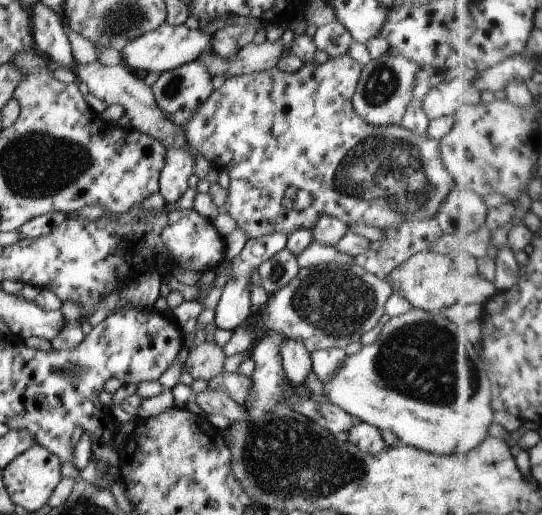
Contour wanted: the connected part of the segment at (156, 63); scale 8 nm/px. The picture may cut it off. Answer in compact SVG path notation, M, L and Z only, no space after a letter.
M164 22L154 31L136 36L130 40L122 50L124 65L136 74L167 72L181 65L197 60L200 56L212 52L213 34L206 33L201 28L190 29L185 24L177 26L168 25Z

